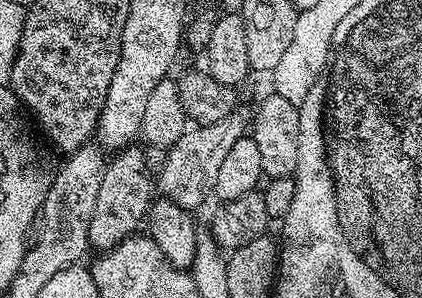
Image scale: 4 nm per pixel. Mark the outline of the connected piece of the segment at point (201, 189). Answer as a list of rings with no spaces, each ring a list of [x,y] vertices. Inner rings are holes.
[[[237,108],[230,112],[230,116],[222,116],[215,124],[205,126],[193,125],[185,129],[182,136],[173,146],[167,147],[164,163],[158,171],[158,190],[178,203],[184,210],[196,212],[196,209],[207,200],[208,194],[213,193],[218,180],[218,164],[222,164],[222,156],[238,139],[249,133],[252,125],[253,111]]]

